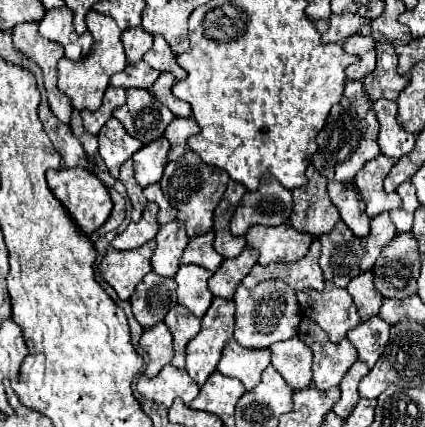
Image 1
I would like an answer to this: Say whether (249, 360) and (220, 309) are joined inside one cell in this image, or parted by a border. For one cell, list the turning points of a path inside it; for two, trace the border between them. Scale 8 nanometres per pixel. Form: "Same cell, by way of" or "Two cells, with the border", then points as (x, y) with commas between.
Two cells, with the border (217, 370), (218, 363), (220, 363), (222, 358), (222, 351), (226, 343), (233, 338)

